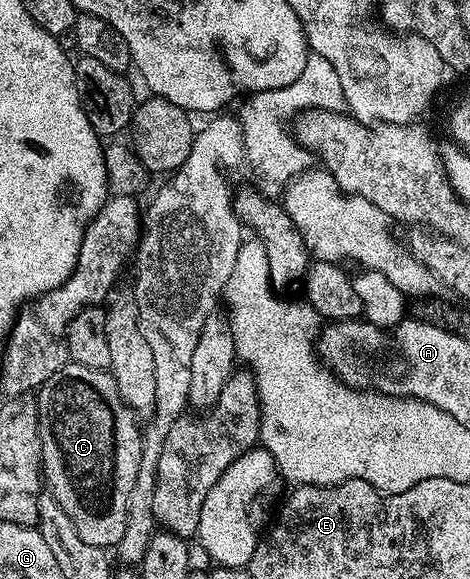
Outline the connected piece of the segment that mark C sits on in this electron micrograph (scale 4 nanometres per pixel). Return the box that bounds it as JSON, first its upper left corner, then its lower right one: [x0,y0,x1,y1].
[36,361,142,548]

